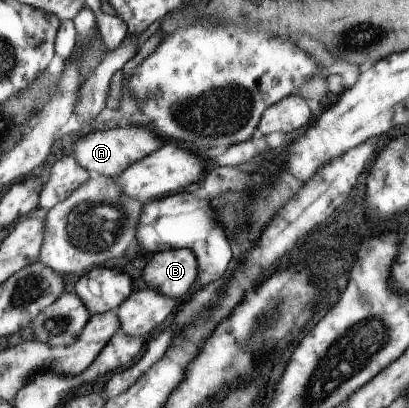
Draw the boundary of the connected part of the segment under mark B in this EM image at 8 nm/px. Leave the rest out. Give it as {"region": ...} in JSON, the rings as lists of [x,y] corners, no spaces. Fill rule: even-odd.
{"region":[[[172,248],[153,254],[144,267],[146,285],[175,301],[184,299],[197,282],[196,255],[188,248]]]}

